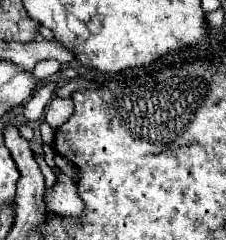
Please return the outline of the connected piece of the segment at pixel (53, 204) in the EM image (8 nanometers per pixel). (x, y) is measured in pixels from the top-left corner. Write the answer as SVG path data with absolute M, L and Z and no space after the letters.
M63 171L57 173L55 185L45 191L43 199L45 199L47 211L51 211L51 213L77 217L83 211L83 203L81 203L81 197L77 195L75 181L69 175L65 175Z

